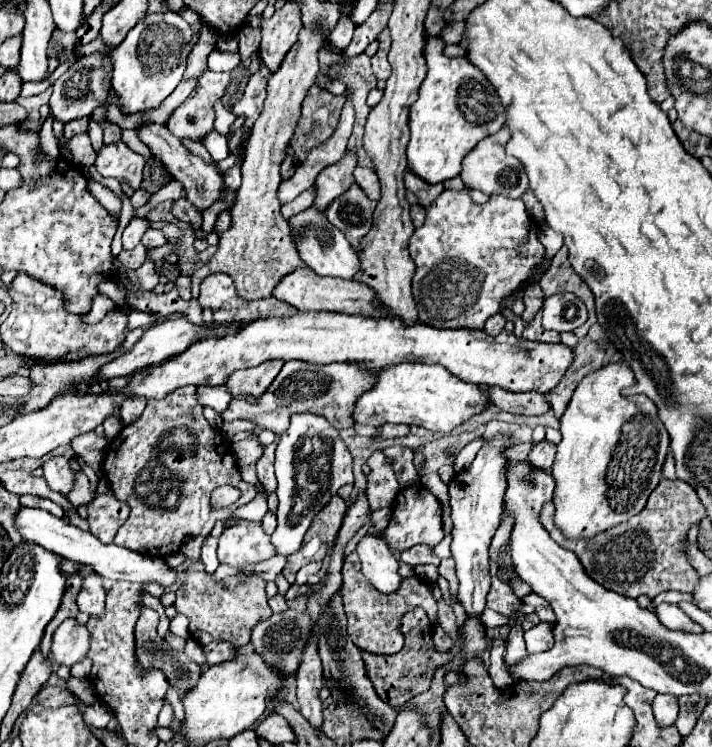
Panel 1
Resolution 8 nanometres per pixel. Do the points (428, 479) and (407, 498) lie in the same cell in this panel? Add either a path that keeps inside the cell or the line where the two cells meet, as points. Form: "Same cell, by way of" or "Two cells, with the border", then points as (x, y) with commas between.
Two cells, with the border (420, 483), (441, 501), (443, 530), (446, 535)

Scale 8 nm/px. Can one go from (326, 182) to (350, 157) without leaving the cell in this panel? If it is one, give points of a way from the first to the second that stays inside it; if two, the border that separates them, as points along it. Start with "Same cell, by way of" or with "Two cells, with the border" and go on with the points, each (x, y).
Same cell, by way of (337, 182)

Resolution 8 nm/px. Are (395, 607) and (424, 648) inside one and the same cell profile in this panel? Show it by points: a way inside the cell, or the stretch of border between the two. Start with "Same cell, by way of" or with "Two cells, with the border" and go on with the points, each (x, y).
Two cells, with the border (362, 652), (381, 656), (390, 656), (400, 652), (404, 646), (401, 620), (410, 611), (422, 609), (429, 617), (432, 625)

